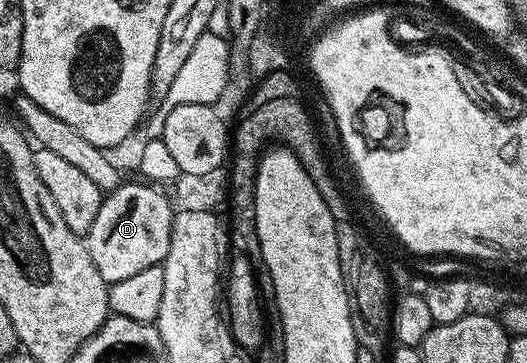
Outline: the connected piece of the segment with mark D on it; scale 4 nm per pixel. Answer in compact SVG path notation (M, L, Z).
M125 181L117 190L109 190L103 195L98 216L94 216L94 224L86 235L90 260L94 260L98 276L109 284L127 280L145 268L161 265L166 252L170 252L173 203L168 194L167 198L160 191L163 189L135 181Z

